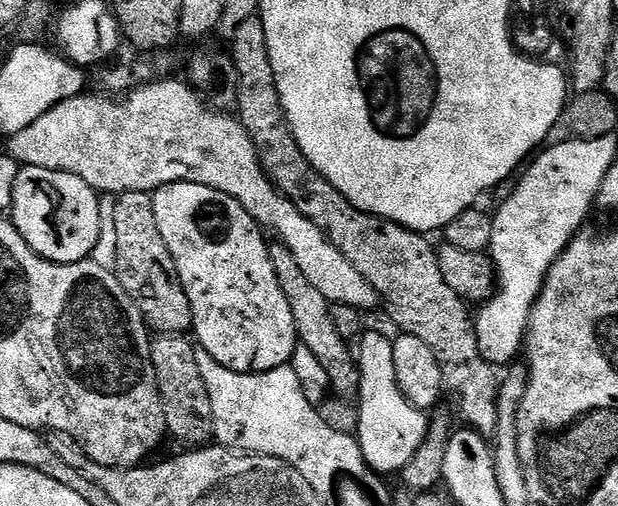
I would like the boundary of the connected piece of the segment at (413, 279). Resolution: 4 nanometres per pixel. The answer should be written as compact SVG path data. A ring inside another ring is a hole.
M261 17L244 20L244 24L240 24L240 28L236 28L236 32L229 35L228 42L230 42L228 53L234 59L234 73L238 87L236 117L248 132L256 148L263 172L270 177L275 188L285 198L292 204L296 204L296 208L300 208L300 212L304 212L304 216L308 216L308 220L312 220L312 224L316 224L316 228L324 232L324 236L341 252L344 260L348 260L348 264L352 264L352 268L356 268L356 272L360 272L360 276L364 276L368 284L372 284L372 288L378 293L381 305L383 307L386 305L391 320L399 326L397 329L403 334L411 334L417 336L419 340L424 340L424 344L428 344L428 348L436 352L436 360L440 360L442 369L443 387L449 393L451 390L459 398L458 410L462 413L464 420L462 422L485 436L493 435L498 429L500 374L495 367L484 360L480 352L471 307L463 298L456 296L452 288L448 288L448 283L440 272L440 260L435 243L430 243L425 233L409 230L407 226L401 226L386 218L378 218L375 214L355 208L319 170L311 166L304 152L300 152L282 107L278 91L279 82L276 80L276 72L272 72L268 36L264 32Z

